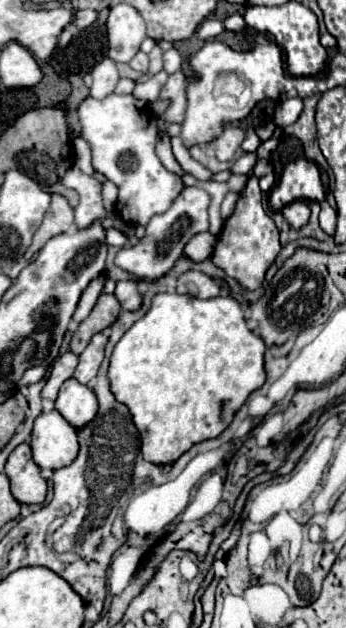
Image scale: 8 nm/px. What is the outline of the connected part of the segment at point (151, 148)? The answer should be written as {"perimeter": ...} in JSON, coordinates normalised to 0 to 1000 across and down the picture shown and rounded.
{"perimeter":[[[321,150],[303,159],[251,153],[228,169],[234,217],[257,226],[269,242],[269,268],[309,280],[338,299],[344,315],[332,338],[373,360],[425,360],[431,347],[477,338],[500,315],[529,303],[517,277],[488,274],[448,245],[460,226],[454,185],[419,159]]]}

